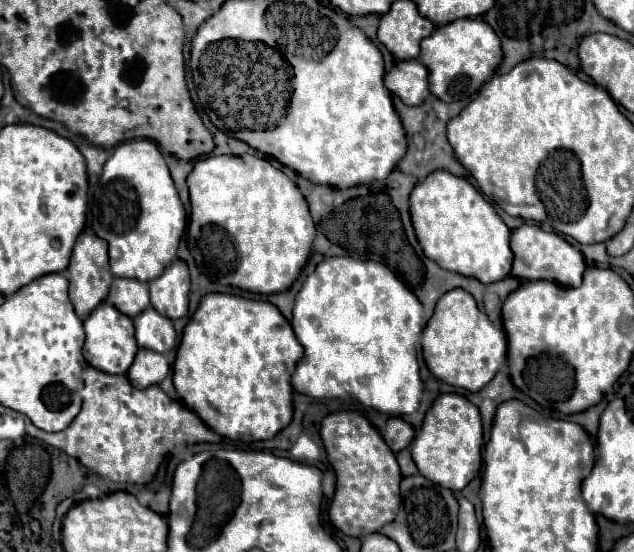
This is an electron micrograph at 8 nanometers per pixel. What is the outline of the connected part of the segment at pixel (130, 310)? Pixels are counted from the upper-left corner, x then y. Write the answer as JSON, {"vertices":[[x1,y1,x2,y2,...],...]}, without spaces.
{"vertices":[[114,278,106,300,122,314,134,318,136,314,140,314,140,310,146,310,150,306,148,284,134,278]]}

